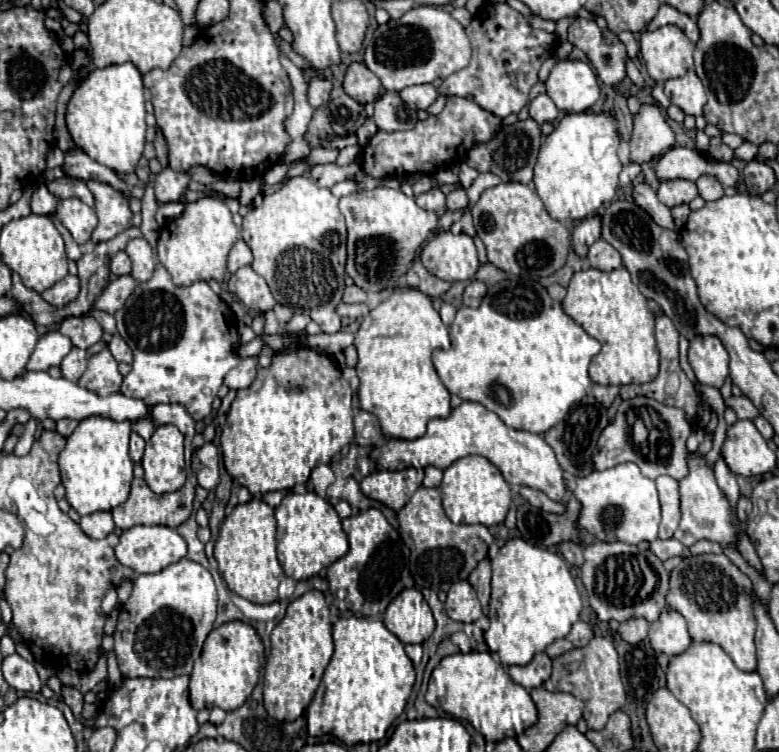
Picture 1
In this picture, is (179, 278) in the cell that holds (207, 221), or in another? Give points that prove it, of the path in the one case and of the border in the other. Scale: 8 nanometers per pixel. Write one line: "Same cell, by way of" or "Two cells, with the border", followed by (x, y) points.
Same cell, by way of (209, 234)

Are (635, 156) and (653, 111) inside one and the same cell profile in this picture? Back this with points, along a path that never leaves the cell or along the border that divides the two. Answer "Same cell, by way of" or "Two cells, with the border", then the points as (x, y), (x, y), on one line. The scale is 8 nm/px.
Same cell, by way of (646, 134)

